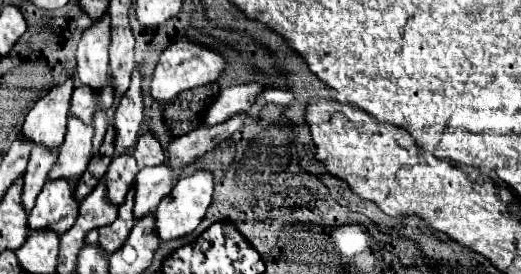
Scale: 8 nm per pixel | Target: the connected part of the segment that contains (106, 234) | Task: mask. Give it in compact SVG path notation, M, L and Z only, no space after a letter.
M129 190L129 198L125 198L125 202L119 206L119 216L117 220L111 224L111 226L105 226L101 230L93 230L87 238L85 238L85 244L87 246L99 246L105 254L113 254L115 250L119 250L131 228L135 224L135 218L133 218L133 190Z

